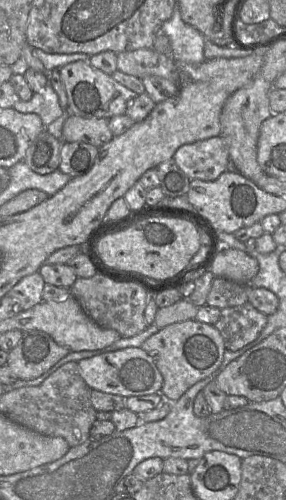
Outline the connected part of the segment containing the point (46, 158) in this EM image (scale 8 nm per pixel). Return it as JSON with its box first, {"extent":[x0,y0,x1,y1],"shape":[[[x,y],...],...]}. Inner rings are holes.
{"extent":[23,130,63,174],"shape":[[[44,130],[28,149],[23,162],[35,173],[50,174],[59,168],[63,143]]]}

